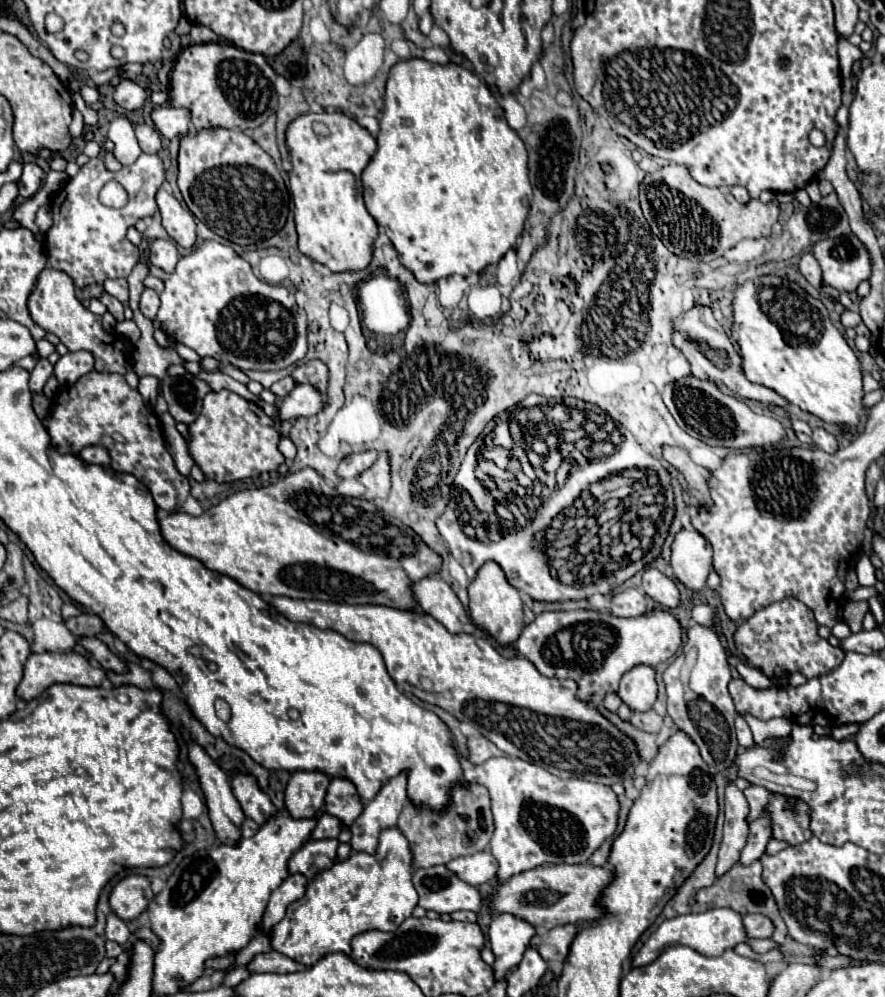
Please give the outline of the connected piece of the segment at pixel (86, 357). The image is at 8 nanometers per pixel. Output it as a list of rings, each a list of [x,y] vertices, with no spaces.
[[[88,351],[66,353],[54,363],[54,377],[60,385],[74,385],[82,375],[94,369],[94,357]]]

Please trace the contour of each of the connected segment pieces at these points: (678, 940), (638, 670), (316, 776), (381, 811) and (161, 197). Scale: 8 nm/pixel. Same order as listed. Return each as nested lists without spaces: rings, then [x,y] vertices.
[[[714,909],[714,911],[706,911],[706,913],[688,913],[688,915],[680,915],[674,919],[666,919],[648,937],[648,941],[642,945],[642,949],[634,955],[632,963],[640,965],[640,967],[646,963],[652,963],[662,953],[662,949],[666,949],[670,945],[686,945],[686,947],[698,951],[700,955],[718,957],[718,955],[722,955],[722,951],[734,949],[738,943],[744,943],[744,941],[746,941],[746,931],[742,931],[742,915],[738,915],[736,911]]]
[[[632,667],[620,681],[618,697],[632,711],[648,711],[656,701],[658,685],[654,667]]]
[[[296,771],[292,773],[284,805],[292,819],[312,819],[322,811],[322,799],[326,795],[330,779],[320,771]]]
[[[406,773],[390,779],[378,795],[364,805],[360,817],[350,825],[350,845],[354,851],[362,853],[376,853],[378,837],[382,829],[394,827],[396,819],[406,805]]]
[[[164,189],[158,191],[156,195],[156,203],[160,207],[162,213],[162,225],[168,231],[168,235],[186,249],[192,249],[196,243],[196,223],[194,223],[194,215],[184,209],[170,193],[166,193]]]

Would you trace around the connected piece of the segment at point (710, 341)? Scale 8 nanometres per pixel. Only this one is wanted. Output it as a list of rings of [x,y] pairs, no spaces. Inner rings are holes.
[[[700,305],[700,307],[690,309],[686,315],[682,315],[682,319],[674,327],[674,345],[690,361],[694,377],[712,381],[716,385],[724,385],[726,389],[730,389],[732,393],[736,393],[738,397],[744,397],[744,399],[758,399],[762,403],[770,403],[770,405],[778,405],[778,407],[788,405],[788,401],[784,397],[780,397],[776,391],[762,387],[762,385],[754,385],[744,377],[742,359],[740,359],[738,351],[734,349],[734,345],[730,343],[728,335],[724,333],[722,325],[714,319],[710,307]]]

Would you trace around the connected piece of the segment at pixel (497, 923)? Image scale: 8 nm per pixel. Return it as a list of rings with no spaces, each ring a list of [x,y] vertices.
[[[498,915],[498,919],[492,919],[488,941],[496,957],[492,965],[496,981],[504,981],[508,971],[522,961],[530,935],[536,935],[536,929],[530,927],[530,923],[522,923],[522,919],[510,919],[510,915]]]

